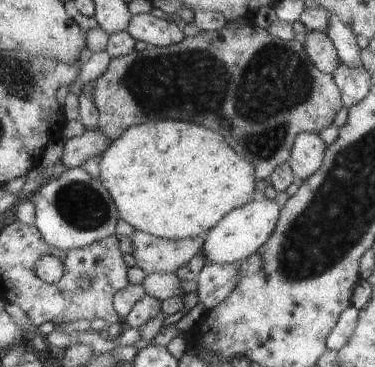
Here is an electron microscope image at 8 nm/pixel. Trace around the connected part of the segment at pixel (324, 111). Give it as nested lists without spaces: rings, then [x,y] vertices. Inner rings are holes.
[[[254,25],[243,26],[238,30],[230,30],[229,28],[221,28],[220,30],[201,31],[195,37],[186,36],[183,41],[179,43],[157,47],[148,45],[142,52],[133,50],[130,54],[123,57],[111,58],[107,71],[101,77],[98,77],[92,83],[92,100],[98,109],[98,127],[97,130],[109,136],[112,141],[118,138],[126,129],[131,126],[147,123],[157,120],[181,120],[186,122],[193,122],[197,125],[207,126],[213,131],[219,132],[227,143],[240,155],[244,160],[252,163],[255,168],[255,177],[257,180],[269,177],[275,168],[283,165],[288,161],[292,143],[295,136],[301,132],[315,132],[319,134],[321,129],[329,127],[333,123],[333,119],[339,113],[344,103],[341,99],[341,94],[333,76],[331,74],[319,71],[315,64],[309,59],[306,54],[304,45],[295,41],[283,41],[274,35],[271,35],[266,29]]]

